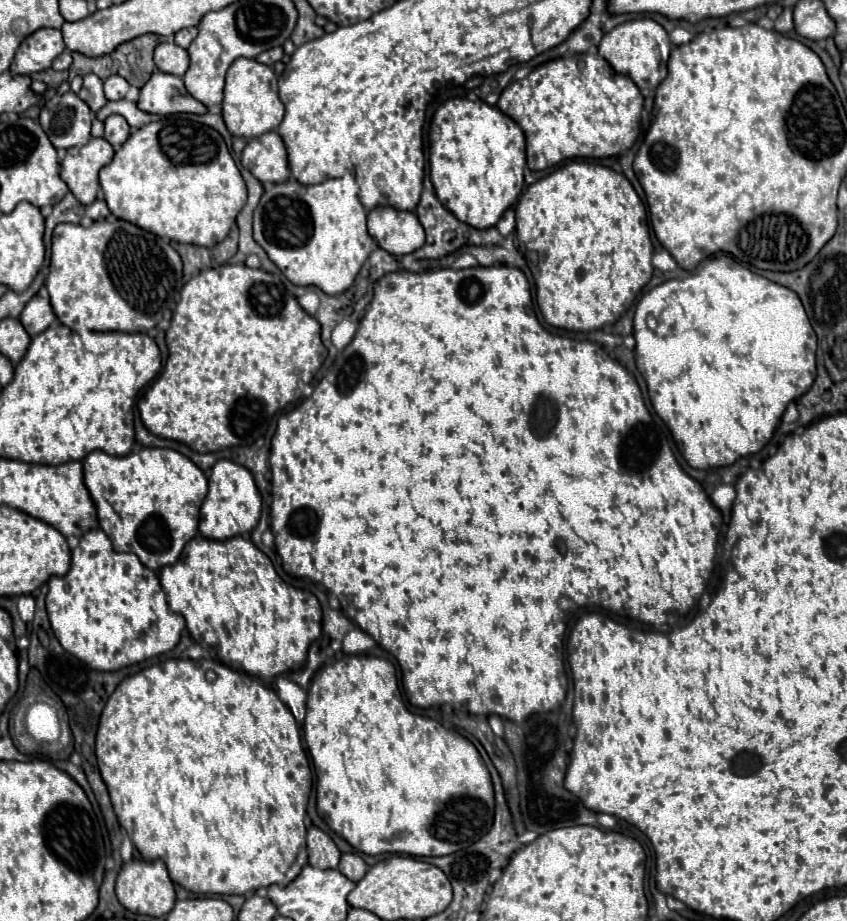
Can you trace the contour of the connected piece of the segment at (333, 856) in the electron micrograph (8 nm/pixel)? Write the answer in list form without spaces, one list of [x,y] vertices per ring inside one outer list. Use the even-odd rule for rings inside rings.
[[[311,826],[307,832],[307,854],[309,854],[309,866],[313,868],[337,868],[341,852],[335,846],[335,842],[319,828]]]

